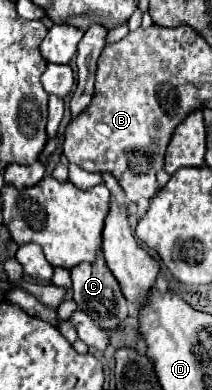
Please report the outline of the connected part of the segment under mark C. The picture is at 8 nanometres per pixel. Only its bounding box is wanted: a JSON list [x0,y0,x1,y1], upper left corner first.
[71,252,127,330]

